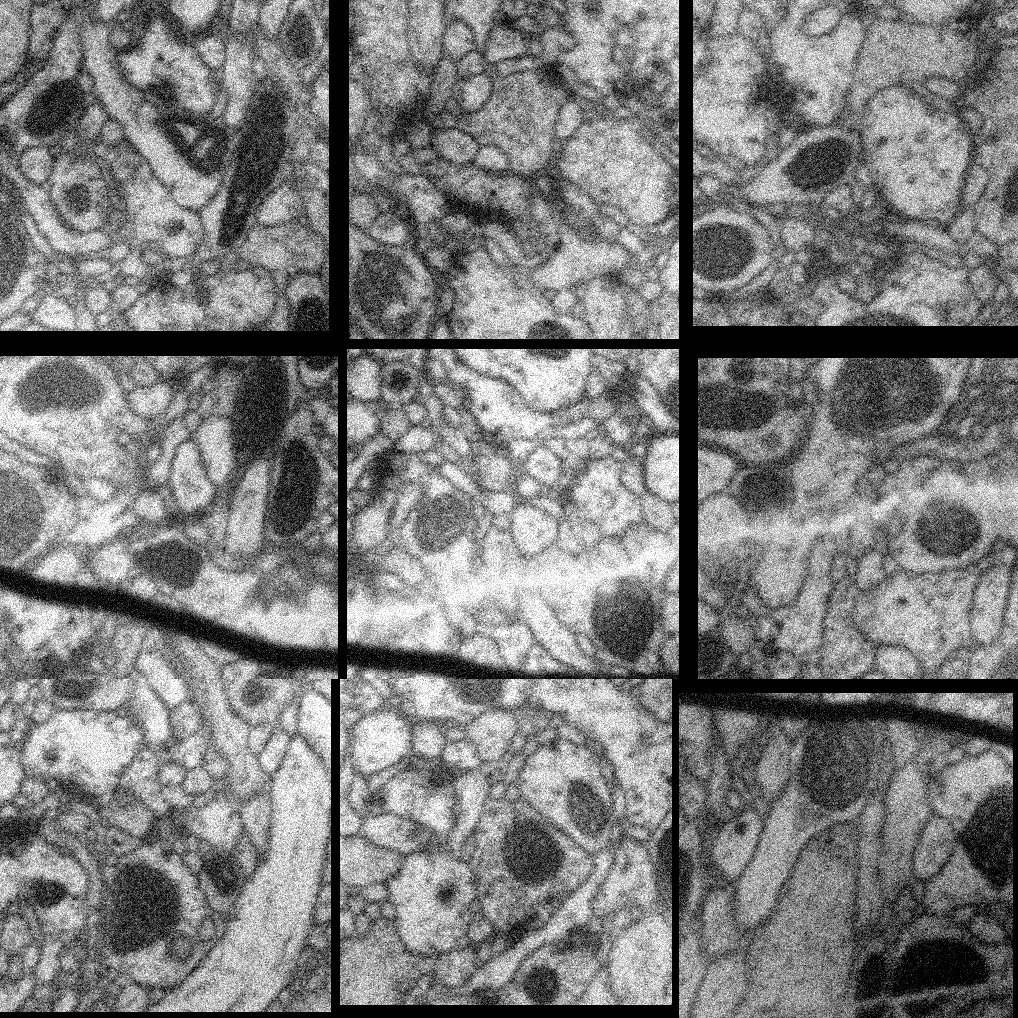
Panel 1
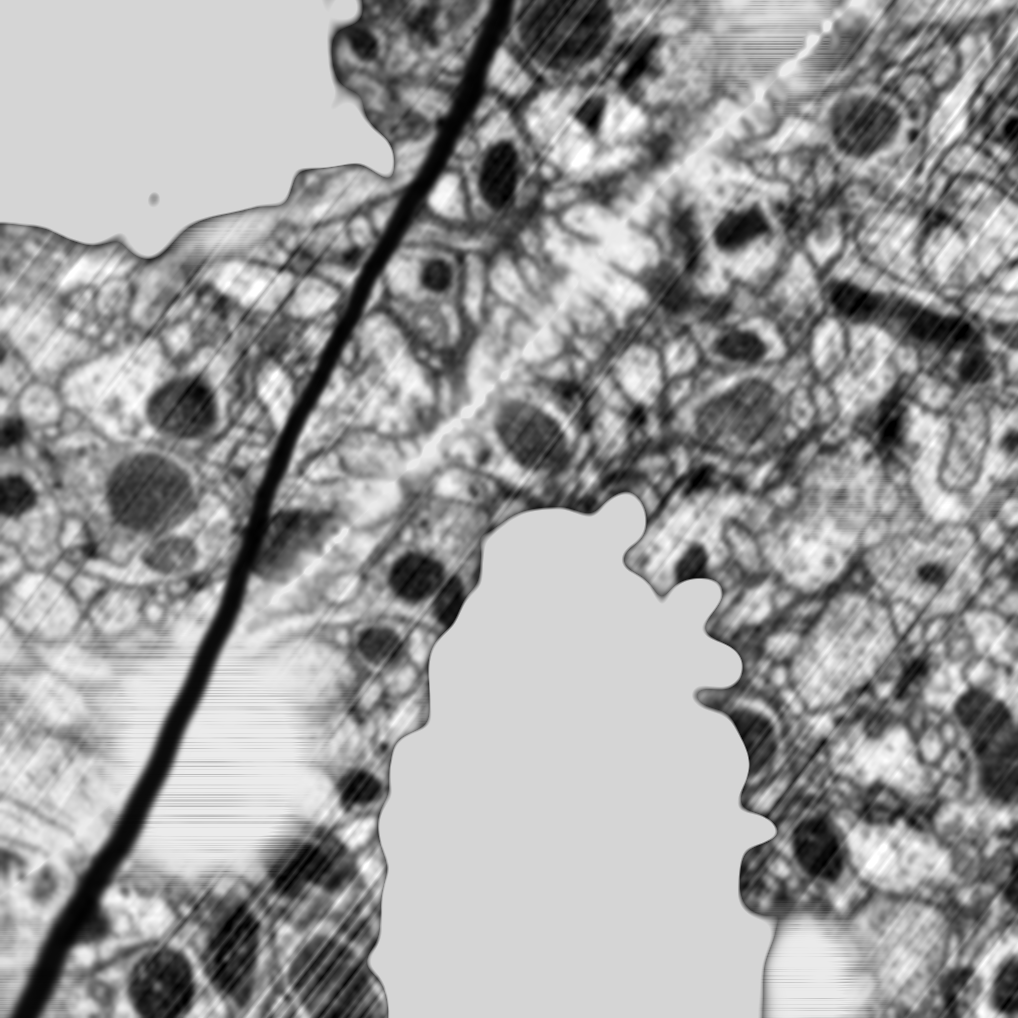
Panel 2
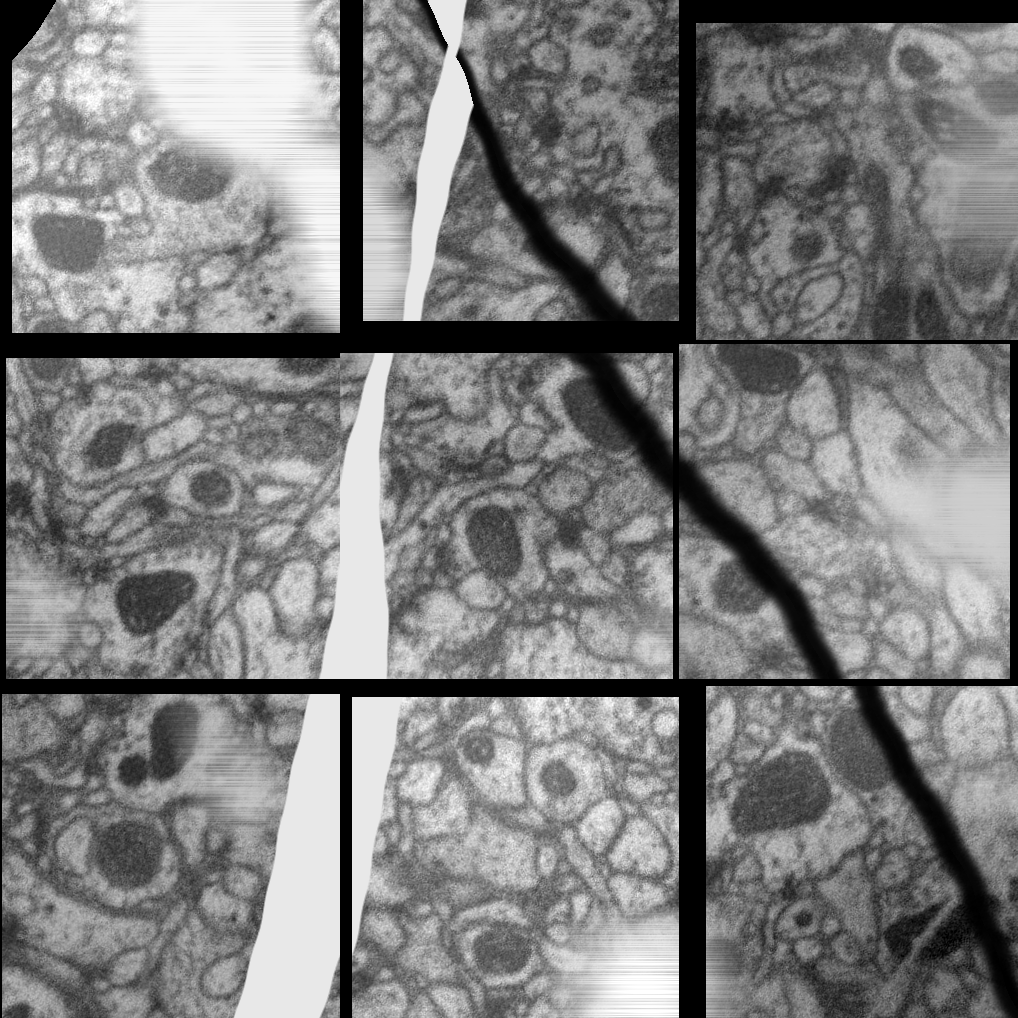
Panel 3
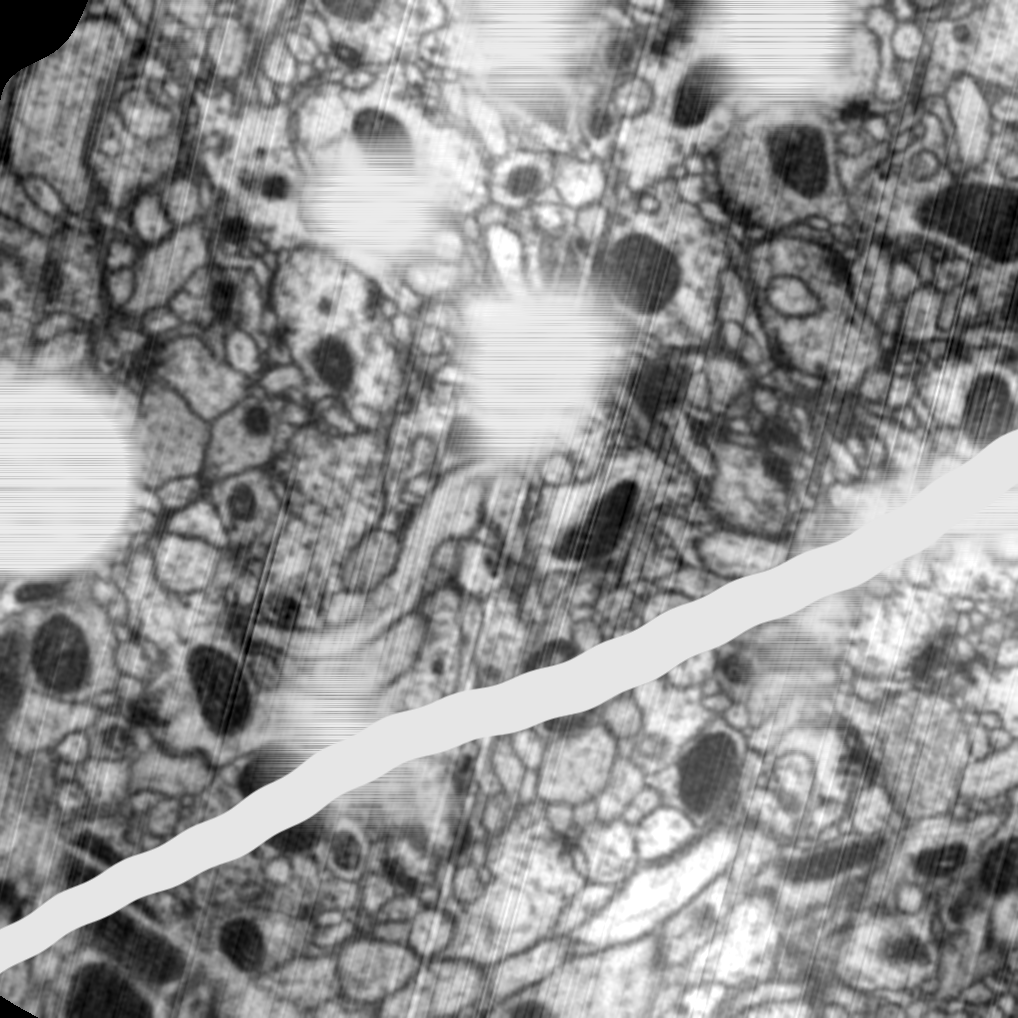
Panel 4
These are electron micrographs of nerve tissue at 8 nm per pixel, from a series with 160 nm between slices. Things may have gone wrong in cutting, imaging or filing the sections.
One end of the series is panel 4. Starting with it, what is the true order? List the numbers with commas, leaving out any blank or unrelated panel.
4, 3, 2, 1

